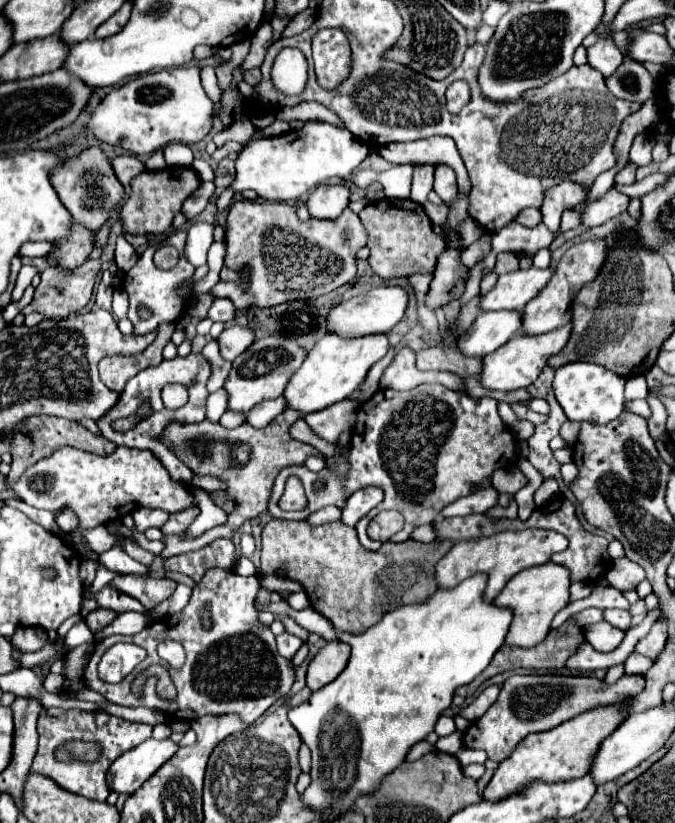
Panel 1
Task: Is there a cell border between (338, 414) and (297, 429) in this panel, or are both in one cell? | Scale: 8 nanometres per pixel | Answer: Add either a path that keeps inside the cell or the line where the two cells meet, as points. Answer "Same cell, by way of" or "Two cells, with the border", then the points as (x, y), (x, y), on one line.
Two cells, with the border (304, 419), (306, 423), (309, 424), (309, 427), (311, 427), (311, 429), (319, 437), (322, 437), (326, 442), (329, 442), (330, 444)

